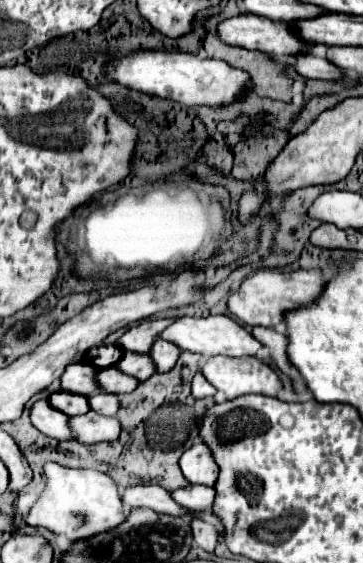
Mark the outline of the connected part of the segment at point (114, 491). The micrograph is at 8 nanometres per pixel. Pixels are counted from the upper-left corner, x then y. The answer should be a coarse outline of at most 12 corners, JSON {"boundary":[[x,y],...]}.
{"boundary":[[45,465],[25,523],[71,541],[127,519],[115,481]]}

